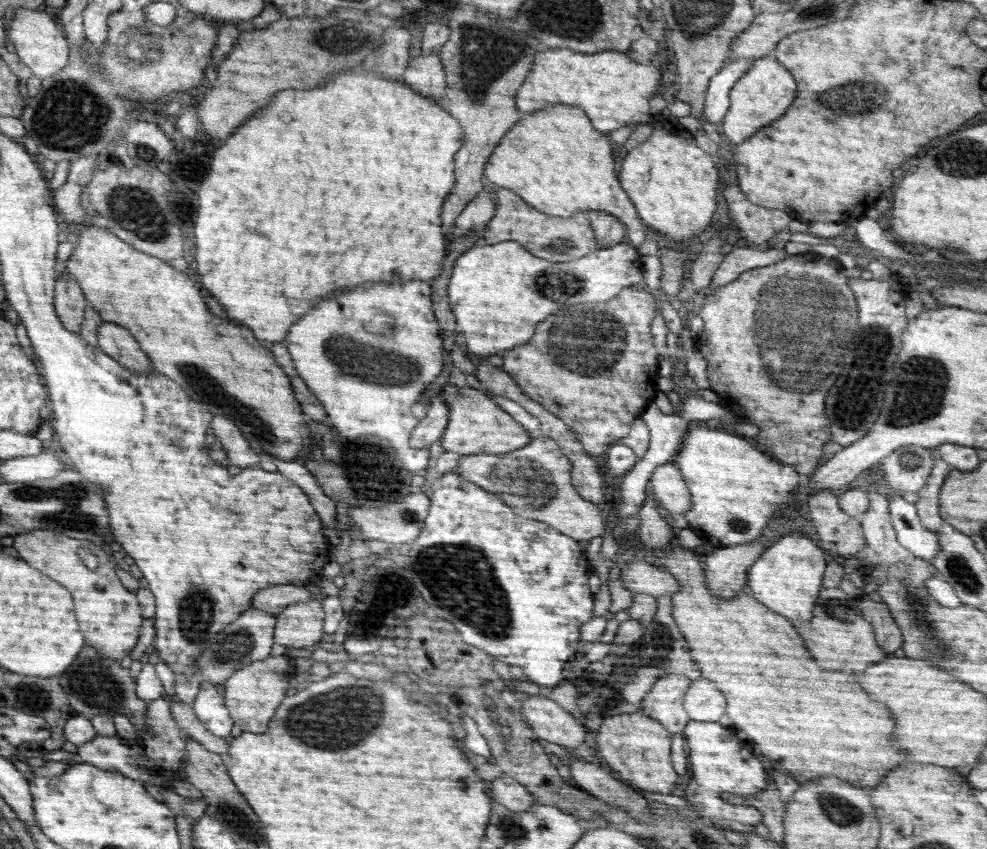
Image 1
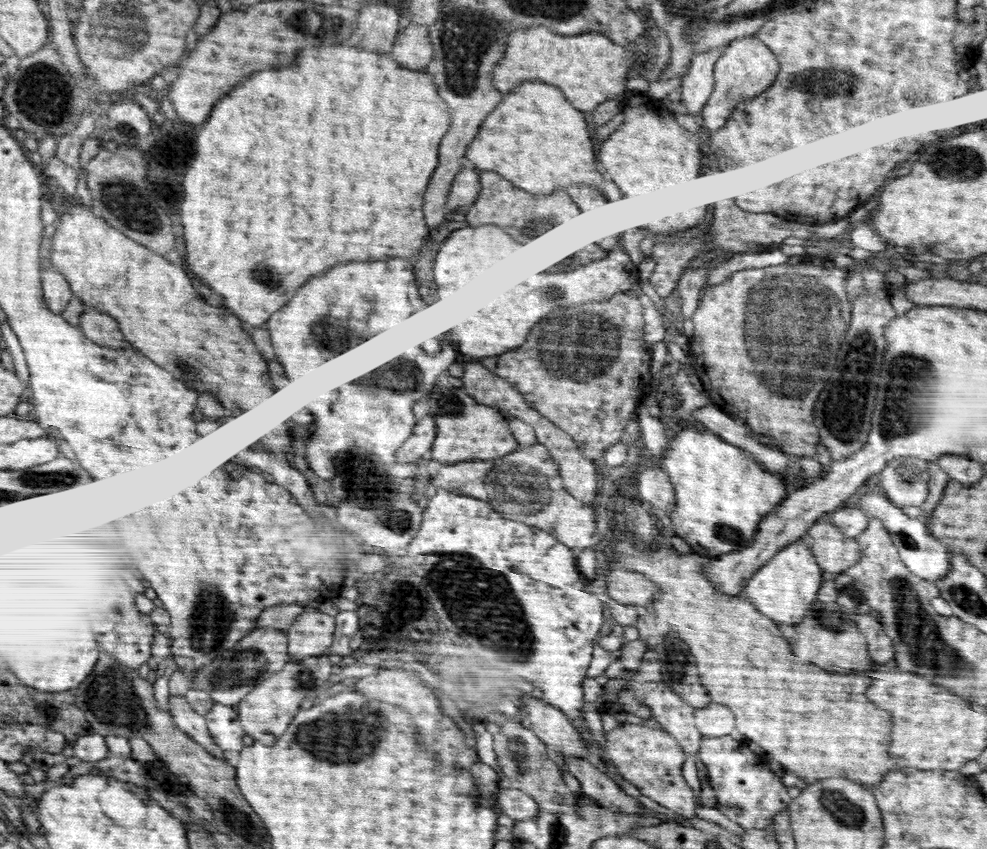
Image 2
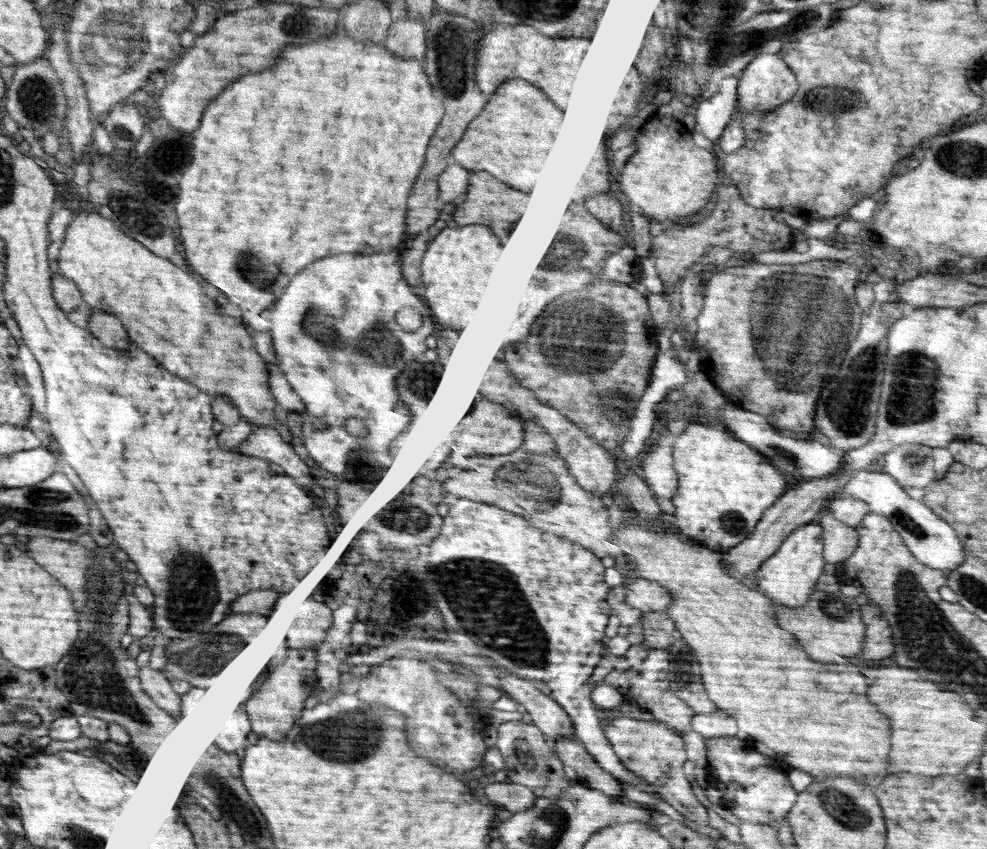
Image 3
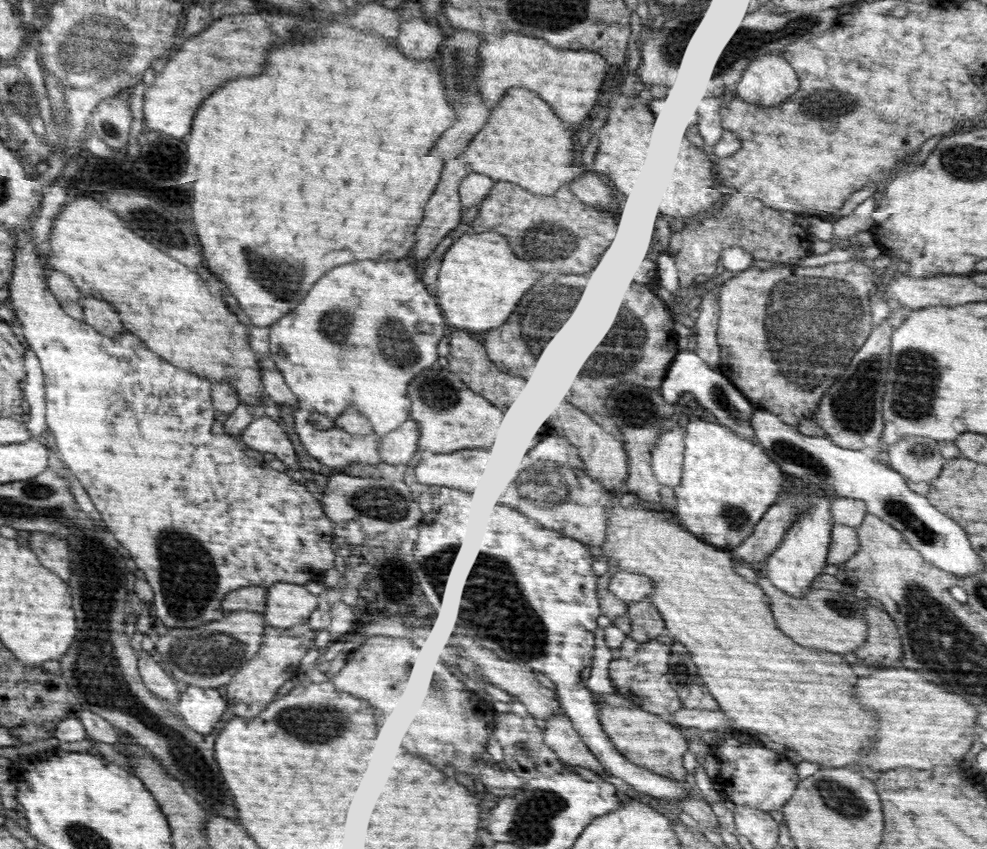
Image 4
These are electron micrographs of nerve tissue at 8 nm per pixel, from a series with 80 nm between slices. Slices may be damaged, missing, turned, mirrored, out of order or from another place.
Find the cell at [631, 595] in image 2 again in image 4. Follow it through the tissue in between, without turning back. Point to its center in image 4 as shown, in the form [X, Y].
[629, 587]

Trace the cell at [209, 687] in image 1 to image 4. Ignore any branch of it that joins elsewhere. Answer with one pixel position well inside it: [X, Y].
[201, 708]

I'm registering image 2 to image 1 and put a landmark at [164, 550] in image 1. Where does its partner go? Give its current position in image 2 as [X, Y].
[181, 571]

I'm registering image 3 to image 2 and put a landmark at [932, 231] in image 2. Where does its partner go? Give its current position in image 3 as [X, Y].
[943, 233]

